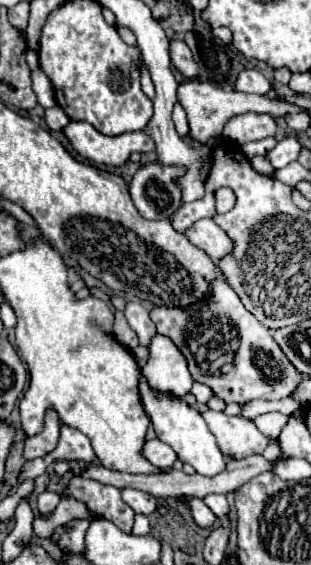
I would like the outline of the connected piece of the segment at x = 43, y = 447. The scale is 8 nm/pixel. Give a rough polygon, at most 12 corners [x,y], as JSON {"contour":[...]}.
{"contour":[[47,409],[41,433],[25,439],[25,459],[45,457],[57,447],[59,417]]}

